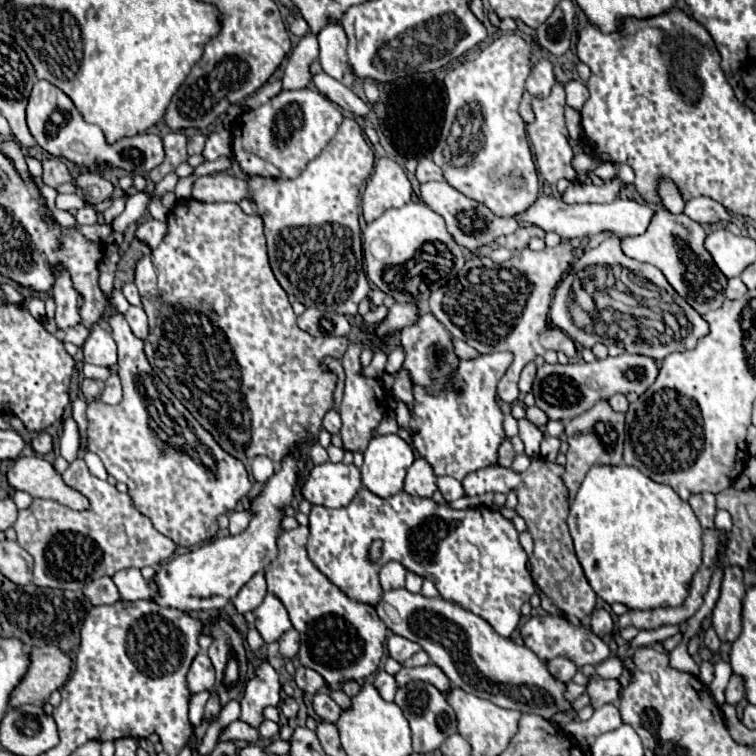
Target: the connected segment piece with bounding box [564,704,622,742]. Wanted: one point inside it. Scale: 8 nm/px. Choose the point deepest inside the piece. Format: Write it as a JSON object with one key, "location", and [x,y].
{"location":[607,718]}

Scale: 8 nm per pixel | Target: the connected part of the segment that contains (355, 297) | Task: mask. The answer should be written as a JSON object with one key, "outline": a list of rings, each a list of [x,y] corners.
{"outline":[[[344,118],[336,136],[328,142],[320,156],[308,162],[306,170],[298,178],[270,180],[252,176],[238,180],[228,172],[218,172],[196,180],[192,198],[200,202],[240,202],[244,196],[252,198],[264,218],[270,266],[280,286],[288,294],[296,296],[296,300],[304,306],[338,312],[344,284],[344,316],[356,316],[358,302],[370,292],[362,264],[358,212],[360,188],[366,184],[372,166],[374,152],[368,146],[362,128],[352,118]]]}

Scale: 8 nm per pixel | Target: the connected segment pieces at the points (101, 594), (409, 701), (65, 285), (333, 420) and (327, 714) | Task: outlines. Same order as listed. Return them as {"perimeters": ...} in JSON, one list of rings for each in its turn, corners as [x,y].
{"perimeters":[[[[104,576],[104,578],[98,578],[98,580],[92,580],[86,588],[84,588],[84,594],[88,596],[88,600],[94,604],[94,606],[110,606],[110,604],[116,604],[120,602],[120,592],[116,588],[116,584],[112,582],[110,576]]],[[[408,682],[404,688],[398,688],[396,692],[396,704],[404,712],[404,716],[410,722],[412,728],[412,748],[418,754],[432,754],[440,748],[440,744],[458,732],[456,728],[456,714],[452,706],[446,702],[442,692],[438,692],[432,684],[426,682]]],[[[60,266],[56,284],[52,288],[52,298],[56,302],[56,324],[60,330],[68,330],[80,322],[78,314],[78,294],[72,286],[70,274]]],[[[330,408],[328,410],[328,414],[324,414],[324,418],[322,418],[322,424],[324,424],[324,428],[330,432],[330,434],[338,434],[340,432],[340,414],[334,410],[334,408]]],[[[324,690],[314,696],[312,706],[314,706],[314,712],[318,714],[318,718],[326,720],[326,722],[336,722],[342,714],[342,708]]]]}

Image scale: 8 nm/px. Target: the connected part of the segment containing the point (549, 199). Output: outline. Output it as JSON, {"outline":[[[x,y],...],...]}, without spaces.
{"outline":[[[540,196],[524,214],[518,214],[516,220],[520,224],[534,224],[544,228],[546,232],[556,232],[562,239],[584,238],[590,234],[600,232],[612,232],[618,236],[636,236],[644,234],[648,228],[648,222],[652,220],[652,206],[636,200],[624,200],[618,198],[608,204],[566,204],[558,196]]]}

